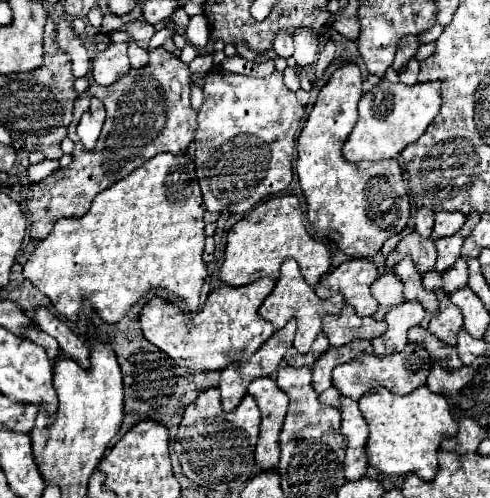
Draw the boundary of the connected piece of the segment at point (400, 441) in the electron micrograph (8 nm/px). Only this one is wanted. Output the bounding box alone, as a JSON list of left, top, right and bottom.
[359,386,457,482]

